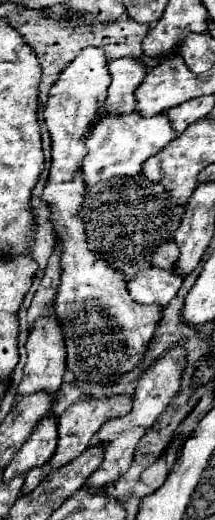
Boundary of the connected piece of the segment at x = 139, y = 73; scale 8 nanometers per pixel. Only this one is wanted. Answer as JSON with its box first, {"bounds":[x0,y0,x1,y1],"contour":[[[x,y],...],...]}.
{"bounds":[104,58,146,116],"contour":[[[118,58],[108,64],[108,70],[112,76],[112,84],[108,88],[104,112],[116,116],[132,114],[136,106],[134,90],[142,84],[146,76],[144,64],[134,58]]]}

